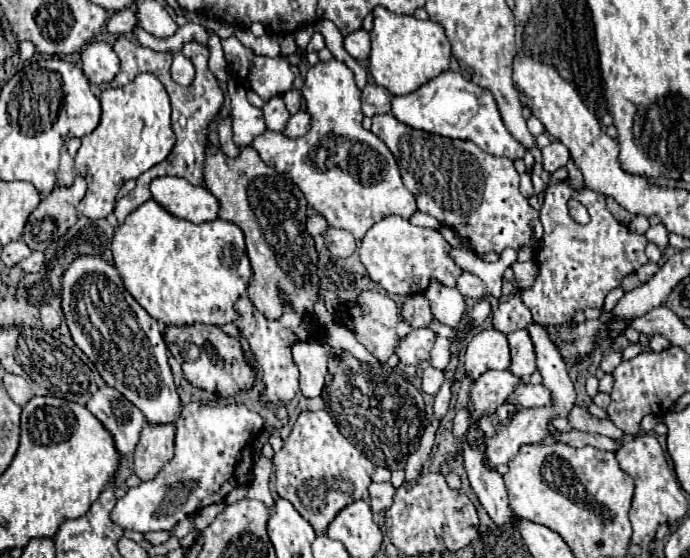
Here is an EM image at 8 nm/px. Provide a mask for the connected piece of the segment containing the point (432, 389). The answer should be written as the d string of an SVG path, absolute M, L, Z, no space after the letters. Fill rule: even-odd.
M435 367L423 369L423 391L429 395L435 395L443 383L443 371Z

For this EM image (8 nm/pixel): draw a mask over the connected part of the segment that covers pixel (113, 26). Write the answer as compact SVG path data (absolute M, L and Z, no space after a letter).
M121 9L117 11L109 23L107 23L107 31L109 33L117 33L117 35L123 35L123 33L129 33L137 27L137 19L135 19L135 9Z

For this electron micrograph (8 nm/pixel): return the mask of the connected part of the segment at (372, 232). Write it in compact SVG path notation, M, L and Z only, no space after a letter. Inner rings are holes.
M389 215L367 231L367 235L361 241L359 255L361 263L365 265L369 277L375 283L379 283L391 295L407 297L425 293L433 281L443 283L447 287L455 287L463 271L455 265L451 249L453 247L443 239L443 235L437 229L415 227L399 215Z

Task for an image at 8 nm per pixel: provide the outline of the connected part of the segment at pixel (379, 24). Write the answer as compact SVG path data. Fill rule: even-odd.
M385 7L373 9L369 73L377 85L383 85L393 95L409 95L429 79L449 69L451 47L441 25L419 21L413 15L395 15Z

